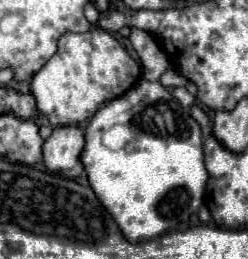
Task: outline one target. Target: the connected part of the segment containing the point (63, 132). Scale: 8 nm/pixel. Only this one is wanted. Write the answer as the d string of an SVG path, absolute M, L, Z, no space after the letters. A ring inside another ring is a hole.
M67 126L55 128L53 134L43 144L43 162L51 172L59 172L67 178L77 178L83 174L83 162L79 156L83 154L83 128Z

